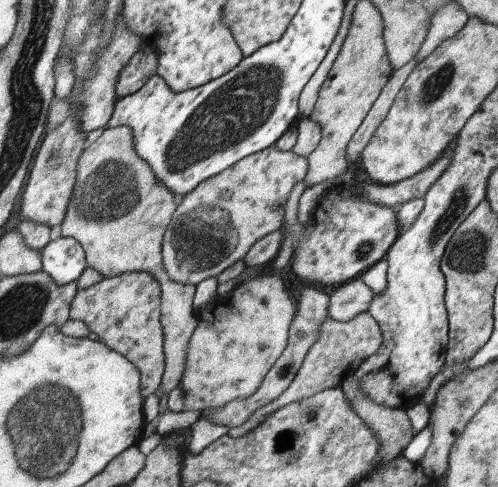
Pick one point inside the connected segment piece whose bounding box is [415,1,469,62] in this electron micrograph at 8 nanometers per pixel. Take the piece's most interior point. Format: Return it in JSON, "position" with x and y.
{"position":[447,20]}

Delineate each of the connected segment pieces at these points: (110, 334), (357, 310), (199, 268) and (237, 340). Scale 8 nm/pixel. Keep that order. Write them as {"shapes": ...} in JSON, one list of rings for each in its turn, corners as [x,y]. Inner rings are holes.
{"shapes":[[[[122,273],[118,276],[104,277],[98,284],[90,289],[77,291],[74,301],[71,303],[69,318],[84,322],[89,331],[94,332],[100,340],[115,352],[128,358],[140,371],[140,393],[142,398],[158,391],[165,365],[164,330],[161,326],[161,287],[160,283],[150,273]]],[[[361,278],[353,279],[332,291],[327,316],[337,322],[347,322],[366,312],[374,298],[373,291]]],[[[272,145],[242,158],[230,168],[202,181],[192,192],[184,194],[179,199],[162,241],[163,266],[168,276],[177,283],[196,286],[206,278],[216,277],[238,260],[243,260],[258,239],[276,230],[283,230],[284,207],[292,188],[306,177],[308,167],[307,157],[278,150]]],[[[278,274],[256,276],[226,296],[217,296],[206,307],[198,309],[196,311],[198,325],[188,340],[186,368],[179,383],[184,391],[184,411],[200,410],[200,420],[210,409],[222,407],[234,399],[254,394],[260,387],[262,379],[286,349],[290,326],[296,312],[297,304],[290,300],[284,287],[284,280]]]]}

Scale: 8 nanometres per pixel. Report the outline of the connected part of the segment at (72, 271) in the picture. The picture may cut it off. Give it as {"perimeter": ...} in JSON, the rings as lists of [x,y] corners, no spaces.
{"perimeter":[[[72,237],[51,240],[41,249],[41,256],[42,271],[59,286],[78,280],[87,267],[84,249]]]}

